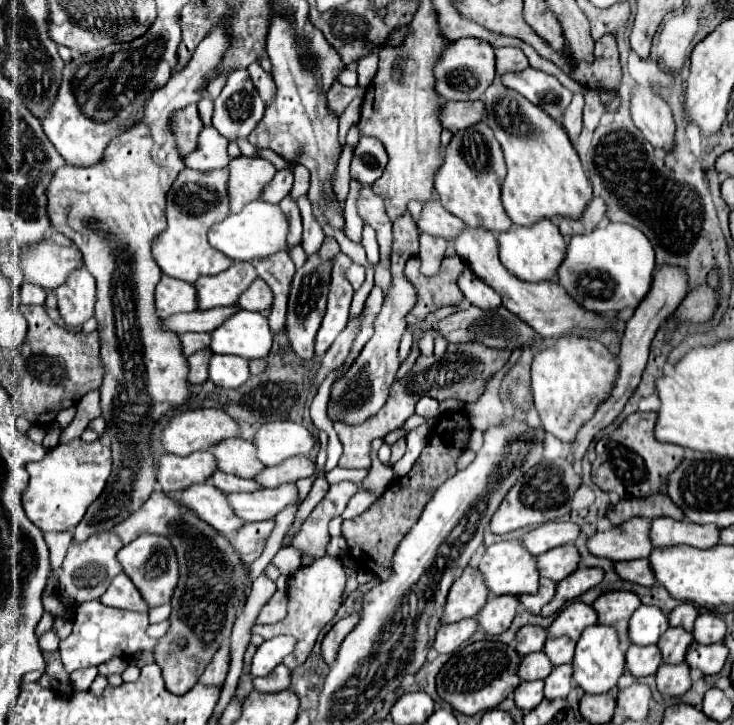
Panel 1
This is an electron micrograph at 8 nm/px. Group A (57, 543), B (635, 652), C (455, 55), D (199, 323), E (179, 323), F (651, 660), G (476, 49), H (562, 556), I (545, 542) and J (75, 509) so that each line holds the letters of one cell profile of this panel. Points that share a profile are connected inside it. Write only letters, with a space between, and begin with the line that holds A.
A
B F
C G
D E
H
I
J

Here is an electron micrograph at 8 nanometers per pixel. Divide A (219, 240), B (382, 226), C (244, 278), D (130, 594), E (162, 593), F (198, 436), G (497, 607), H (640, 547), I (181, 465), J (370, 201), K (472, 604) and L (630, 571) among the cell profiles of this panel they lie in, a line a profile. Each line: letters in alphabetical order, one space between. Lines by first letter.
A
B J
C
D
E
F
G
H
I
K
L

